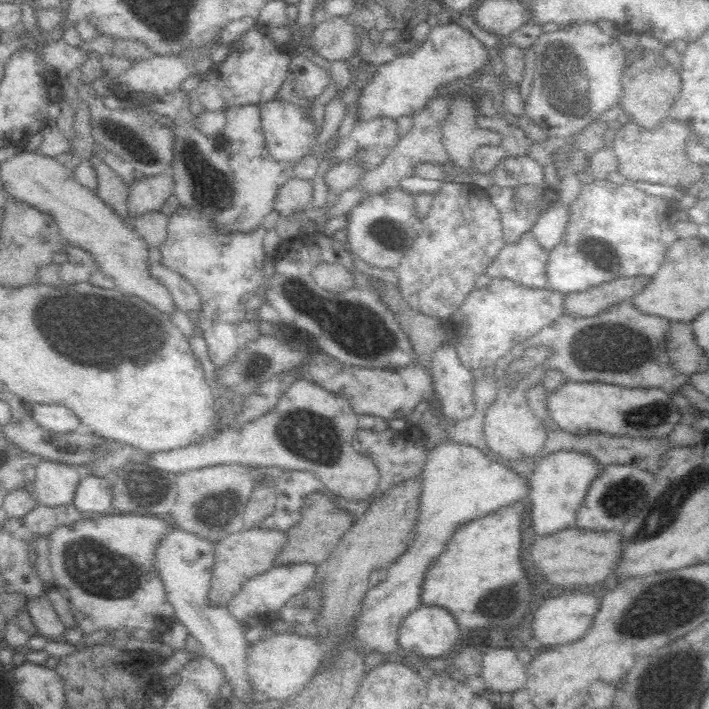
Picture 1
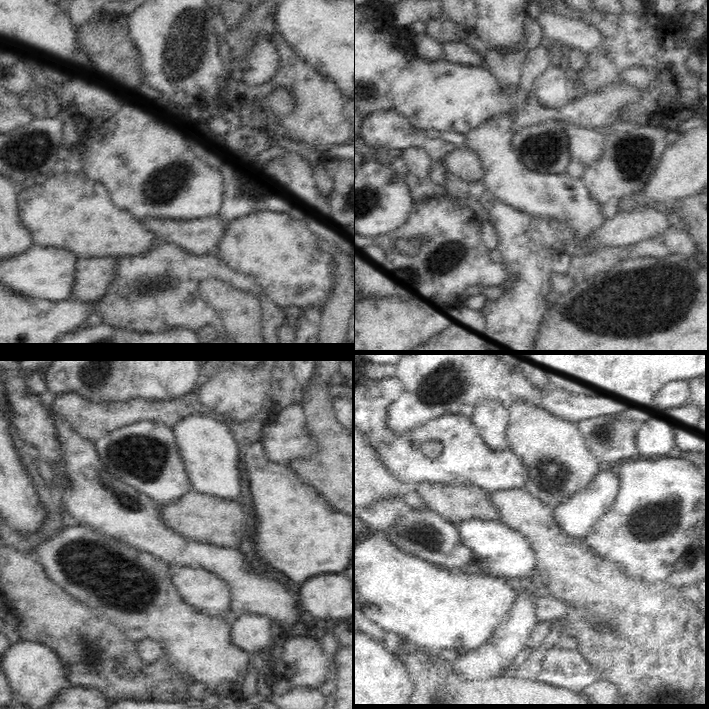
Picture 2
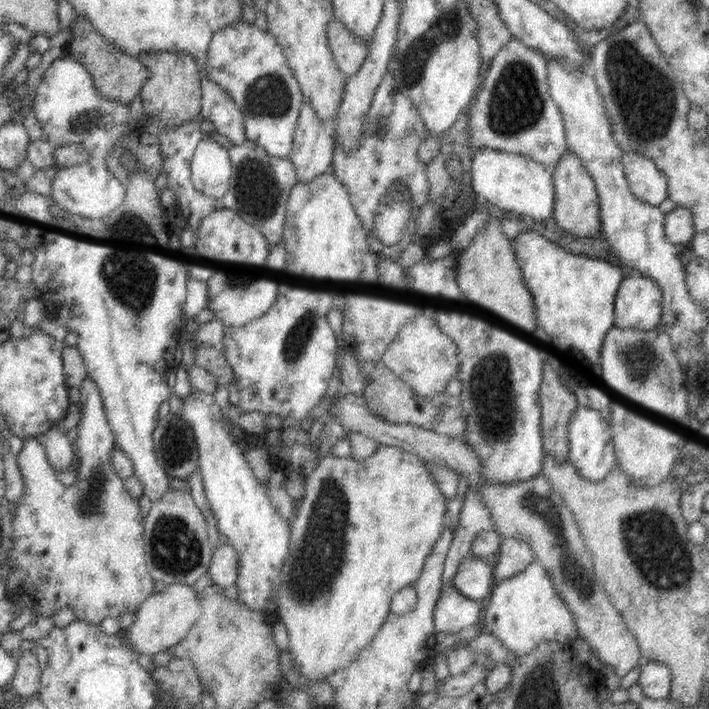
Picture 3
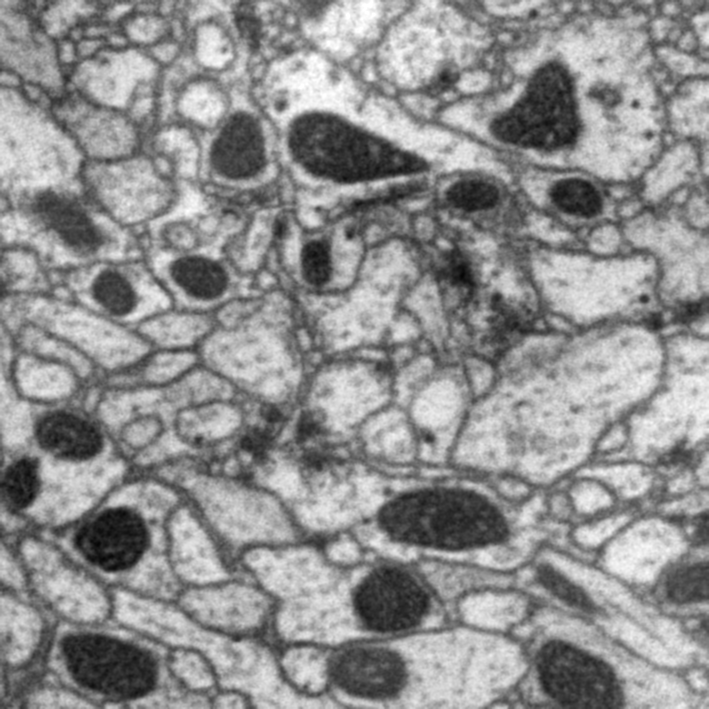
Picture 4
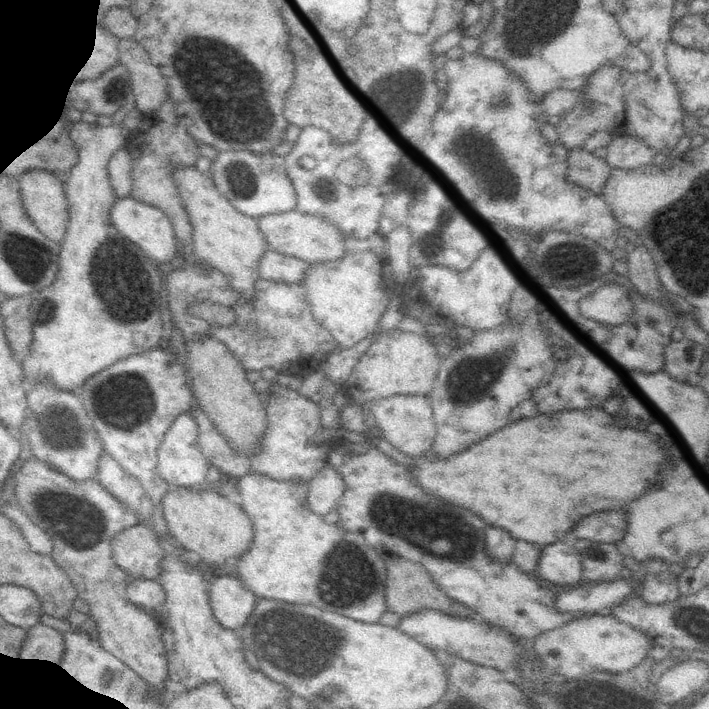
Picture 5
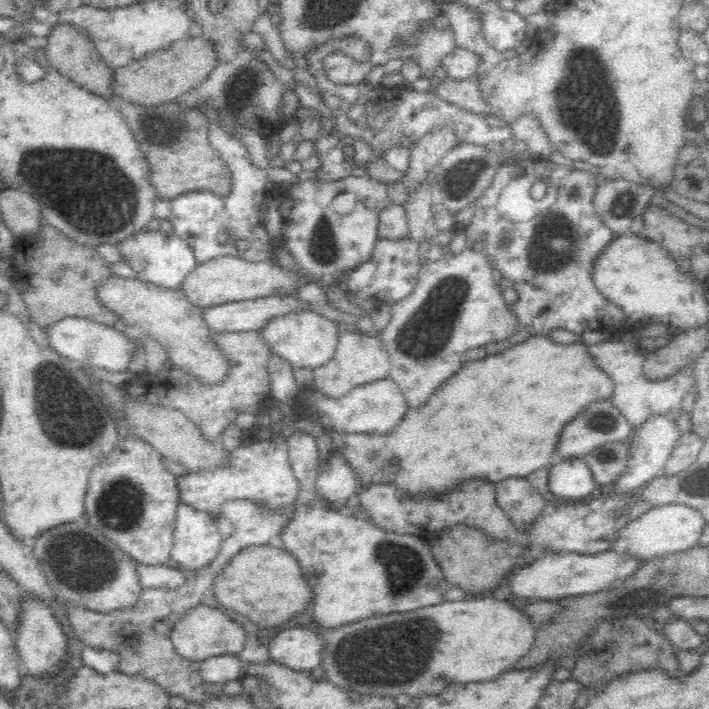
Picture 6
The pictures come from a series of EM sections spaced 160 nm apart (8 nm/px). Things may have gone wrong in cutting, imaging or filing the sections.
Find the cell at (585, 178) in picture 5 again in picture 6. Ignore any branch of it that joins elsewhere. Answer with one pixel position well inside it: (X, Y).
(467, 95)

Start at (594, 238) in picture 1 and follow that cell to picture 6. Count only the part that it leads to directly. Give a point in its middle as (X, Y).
(166, 260)

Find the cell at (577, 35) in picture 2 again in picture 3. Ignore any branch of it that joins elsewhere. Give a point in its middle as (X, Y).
(58, 448)

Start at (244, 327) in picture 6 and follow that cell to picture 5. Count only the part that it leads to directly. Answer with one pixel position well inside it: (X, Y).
(277, 267)

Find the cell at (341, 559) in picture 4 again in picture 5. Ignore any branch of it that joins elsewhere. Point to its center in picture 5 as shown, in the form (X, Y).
(326, 488)

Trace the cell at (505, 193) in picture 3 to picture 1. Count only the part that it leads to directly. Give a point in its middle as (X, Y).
(556, 488)

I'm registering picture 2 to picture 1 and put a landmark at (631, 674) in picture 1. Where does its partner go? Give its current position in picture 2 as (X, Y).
(120, 635)

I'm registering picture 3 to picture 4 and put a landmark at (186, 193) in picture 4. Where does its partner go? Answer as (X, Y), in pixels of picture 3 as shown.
(168, 175)

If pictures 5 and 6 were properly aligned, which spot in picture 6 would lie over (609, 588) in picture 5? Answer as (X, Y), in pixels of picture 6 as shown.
(630, 482)

